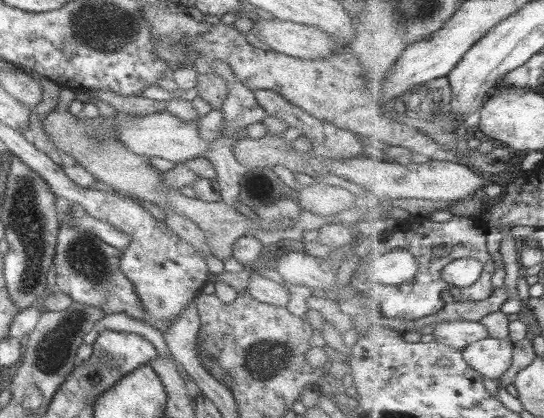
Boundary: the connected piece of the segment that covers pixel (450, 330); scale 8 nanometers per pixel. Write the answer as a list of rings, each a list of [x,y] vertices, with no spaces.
[[[451,320],[439,322],[432,334],[440,343],[462,351],[468,344],[489,337],[488,329],[481,322]]]

